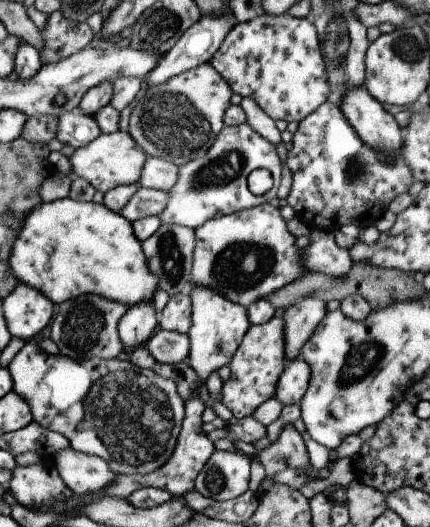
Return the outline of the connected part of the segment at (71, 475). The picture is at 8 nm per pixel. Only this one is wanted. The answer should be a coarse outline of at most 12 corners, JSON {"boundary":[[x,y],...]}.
{"boundary":[[70,446],[47,462],[75,497],[104,491],[108,464]]}

